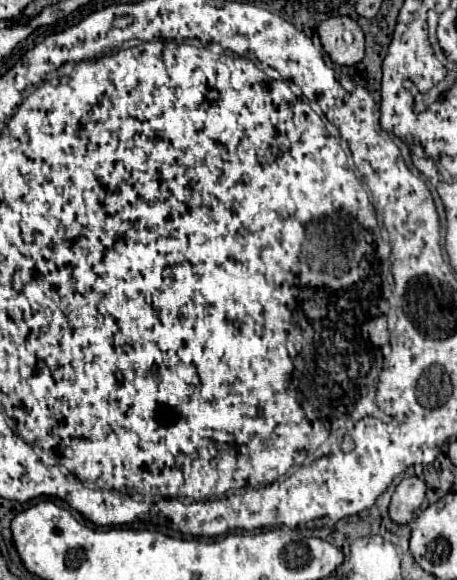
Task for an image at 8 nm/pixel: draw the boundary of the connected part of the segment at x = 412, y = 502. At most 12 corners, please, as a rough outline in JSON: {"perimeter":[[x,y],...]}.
{"perimeter":[[402,479],[390,501],[390,519],[408,523],[420,509],[426,483]]}

